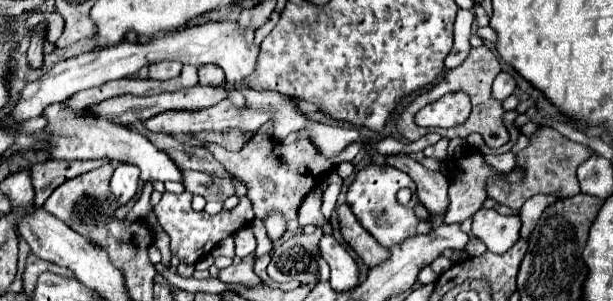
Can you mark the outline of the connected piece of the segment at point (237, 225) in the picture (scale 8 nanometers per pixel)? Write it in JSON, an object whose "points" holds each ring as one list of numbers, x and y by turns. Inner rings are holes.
{"points":[[188,191,176,195,176,193,164,193,160,203,154,207,154,213,162,225,162,229,170,235,172,243,172,253,176,253,180,257,182,263,194,265,200,257,208,255,214,245,222,239,226,239,228,235,234,235,238,229,242,229,244,225,250,225,250,221,254,219,254,211,250,207,250,199,242,197,238,207,232,211,220,211,218,215,208,215,206,211,194,211,192,209,192,195]]}

